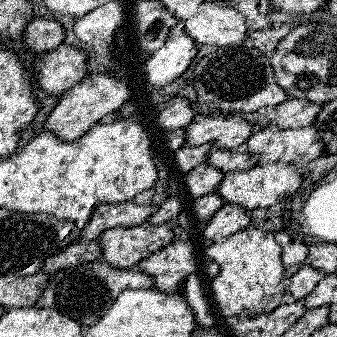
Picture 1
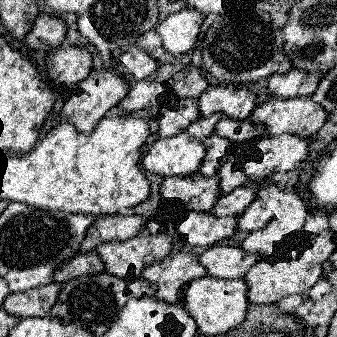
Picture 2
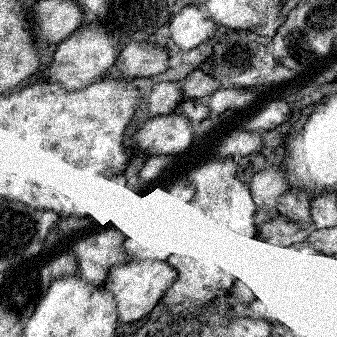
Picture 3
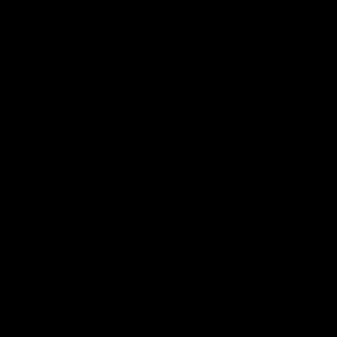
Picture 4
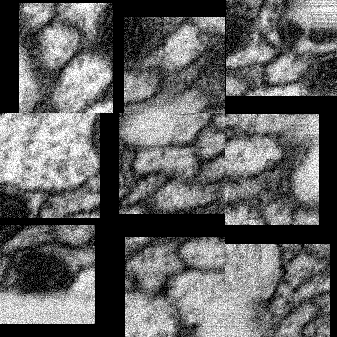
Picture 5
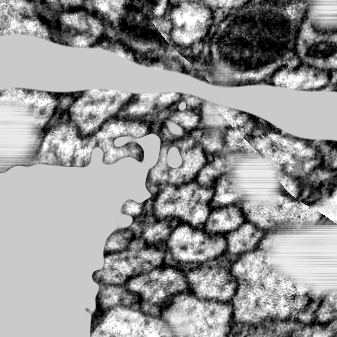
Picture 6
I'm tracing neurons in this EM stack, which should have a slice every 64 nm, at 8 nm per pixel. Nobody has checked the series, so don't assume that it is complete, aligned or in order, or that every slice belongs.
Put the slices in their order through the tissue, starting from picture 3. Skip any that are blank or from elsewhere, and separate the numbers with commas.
3, 5, 1, 2, 6

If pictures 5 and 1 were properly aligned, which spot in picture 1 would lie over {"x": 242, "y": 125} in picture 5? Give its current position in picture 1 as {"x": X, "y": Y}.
{"x": 270, "y": 150}

